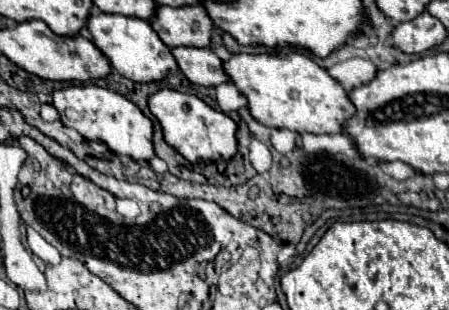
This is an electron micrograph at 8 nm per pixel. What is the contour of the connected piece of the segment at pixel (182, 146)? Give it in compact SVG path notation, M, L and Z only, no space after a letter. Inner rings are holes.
M163 88L149 98L149 110L159 118L165 140L179 154L183 154L189 162L197 162L197 160L219 162L219 158L231 160L237 154L237 148L239 148L237 122L229 118L225 112L211 108L201 98L193 94L171 90L171 88Z

